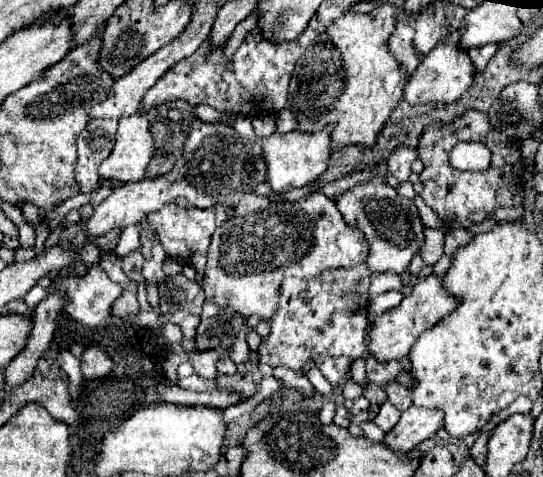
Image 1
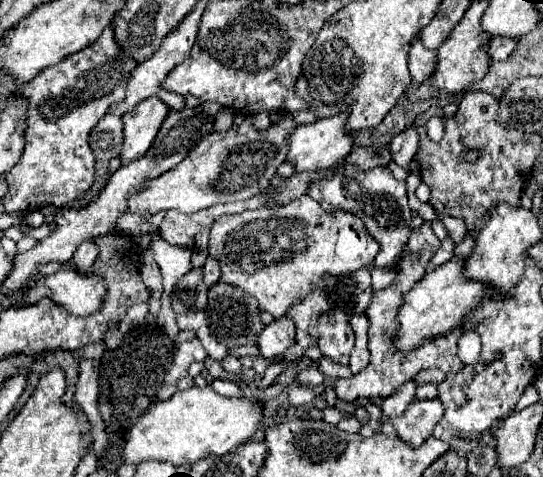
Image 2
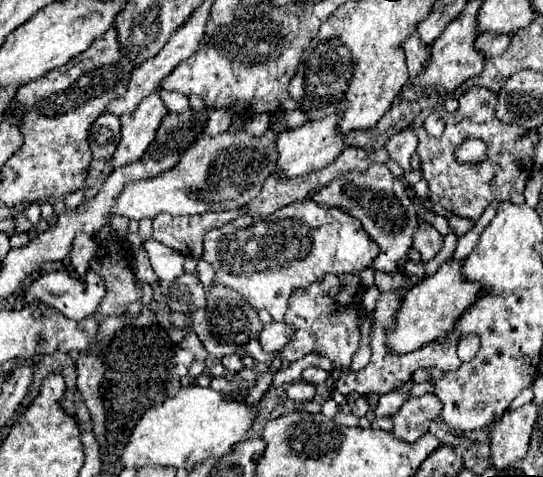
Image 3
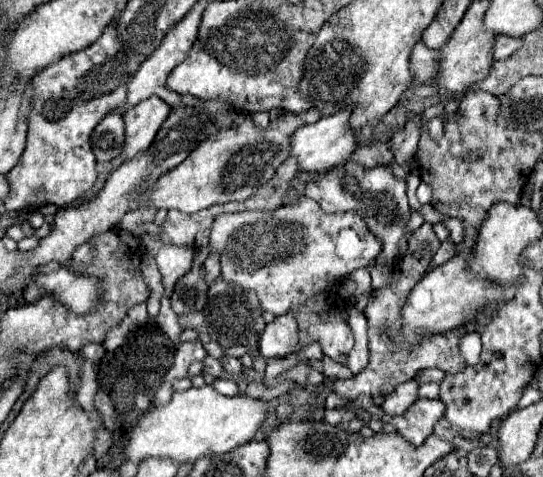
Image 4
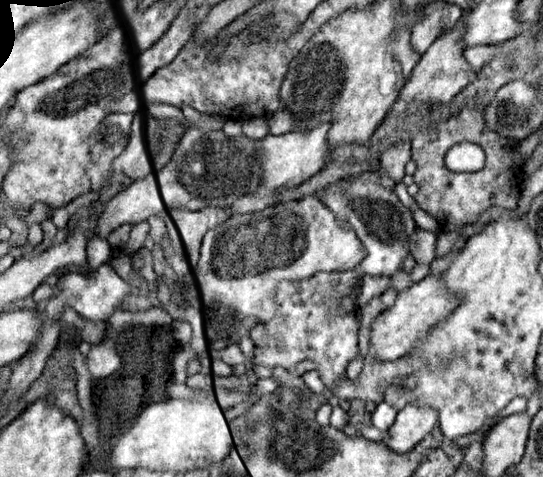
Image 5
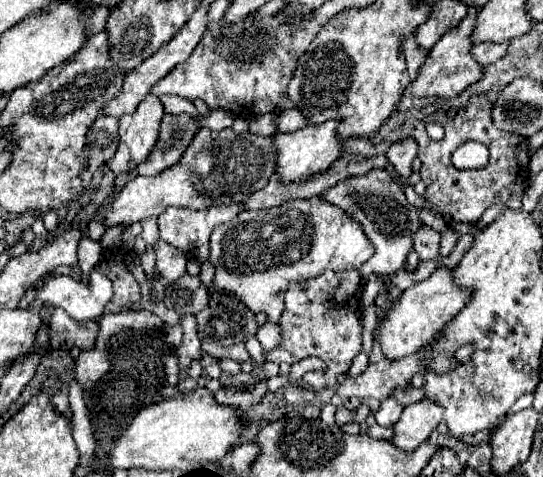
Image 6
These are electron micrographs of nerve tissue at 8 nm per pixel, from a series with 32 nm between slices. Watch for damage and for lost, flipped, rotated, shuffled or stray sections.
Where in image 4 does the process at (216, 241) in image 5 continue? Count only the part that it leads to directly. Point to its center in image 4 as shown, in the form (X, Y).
(298, 252)

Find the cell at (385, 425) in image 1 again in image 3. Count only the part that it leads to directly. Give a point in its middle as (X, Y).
(391, 403)

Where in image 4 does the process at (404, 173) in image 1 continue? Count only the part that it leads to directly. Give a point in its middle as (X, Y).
(406, 140)

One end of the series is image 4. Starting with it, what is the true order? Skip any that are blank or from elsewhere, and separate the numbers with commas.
4, 2, 3, 6, 5, 1

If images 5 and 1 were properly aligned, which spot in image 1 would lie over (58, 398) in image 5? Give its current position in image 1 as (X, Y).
(50, 401)

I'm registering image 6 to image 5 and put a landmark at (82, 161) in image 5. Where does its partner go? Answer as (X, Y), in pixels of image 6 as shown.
(71, 164)

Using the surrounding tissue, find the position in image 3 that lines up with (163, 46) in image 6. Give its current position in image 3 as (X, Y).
(170, 41)

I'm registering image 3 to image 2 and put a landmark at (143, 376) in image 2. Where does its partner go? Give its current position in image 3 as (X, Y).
(144, 376)

